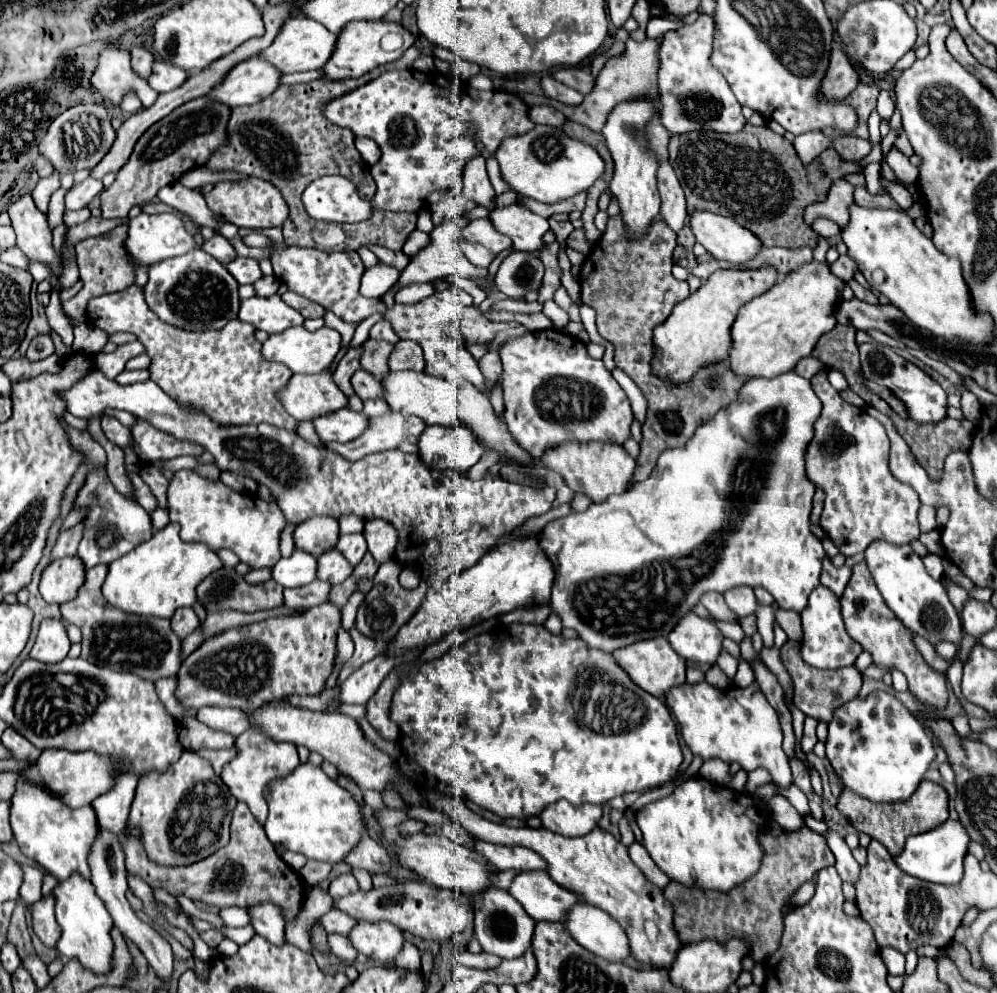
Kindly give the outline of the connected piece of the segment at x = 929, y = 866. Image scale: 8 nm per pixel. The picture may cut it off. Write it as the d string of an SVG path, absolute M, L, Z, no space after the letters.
M947 820L943 822L943 826L917 834L917 836L909 836L905 842L905 850L895 856L895 864L925 882L937 882L937 884L955 884L963 878L963 858L967 854L967 844L969 844L969 836L963 828L963 824L959 820Z

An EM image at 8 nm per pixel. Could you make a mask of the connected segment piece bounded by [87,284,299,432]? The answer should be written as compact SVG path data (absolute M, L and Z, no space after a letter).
M131 284L129 288L125 288L121 292L103 294L103 296L93 298L87 308L87 320L93 326L97 326L109 334L115 334L119 330L133 332L139 338L139 342L147 348L147 354L151 358L151 380L157 382L177 402L191 404L191 406L203 406L201 412L215 418L215 422L219 422L219 424L267 422L277 428L297 432L299 422L295 422L295 418L291 418L283 410L283 406L279 406L279 398L277 398L277 392L281 392L287 386L287 382L293 374L291 374L291 370L287 370L287 366L263 358L261 342L257 342L257 338L255 338L253 324L247 324L247 322L241 322L239 318L235 318L235 320L227 322L223 326L223 330L187 332L187 330L173 328L173 326L161 322L159 318L155 318L155 314L151 314L151 310L147 310L147 304L143 302L143 290L137 284Z

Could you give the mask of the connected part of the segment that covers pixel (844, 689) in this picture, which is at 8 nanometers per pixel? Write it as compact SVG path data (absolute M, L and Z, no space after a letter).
M787 640L781 646L779 654L781 654L781 662L789 670L793 684L795 684L793 704L807 716L829 722L835 706L841 706L843 702L855 698L859 688L861 688L863 678L861 678L861 672L857 670L857 666L845 666L845 668L839 668L839 670L819 670L819 668L813 668L813 666L807 666L807 662L803 662L803 658L801 658L799 642L795 642L795 640Z

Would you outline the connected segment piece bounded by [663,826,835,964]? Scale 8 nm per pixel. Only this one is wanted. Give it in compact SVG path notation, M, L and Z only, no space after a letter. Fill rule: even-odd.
M807 826L795 832L783 832L781 836L765 832L763 848L767 848L767 854L763 858L759 874L743 882L743 886L733 888L731 892L693 890L685 888L675 880L671 880L663 888L663 896L673 904L673 922L683 946L701 942L703 938L729 942L735 936L749 944L751 948L749 956L761 964L779 950L783 936L783 916L785 916L783 912L789 898L805 882L809 882L815 876L815 872L833 866L835 856L827 846L827 838L819 832L813 832ZM703 920L705 920L705 936L703 936Z

